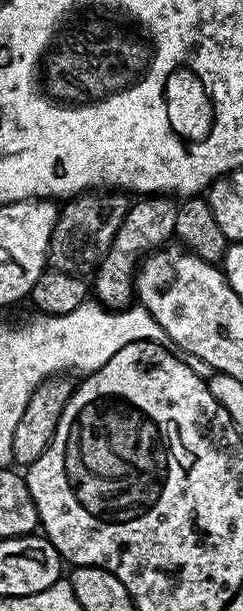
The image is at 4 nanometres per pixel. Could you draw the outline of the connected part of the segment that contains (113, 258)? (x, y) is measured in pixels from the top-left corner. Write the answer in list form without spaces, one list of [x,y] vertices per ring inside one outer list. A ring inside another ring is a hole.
[[[162,194],[147,195],[130,204],[123,227],[115,235],[113,246],[97,266],[91,281],[92,292],[102,305],[123,309],[134,304],[137,270],[146,254],[162,248],[174,238],[177,206],[174,198]]]

